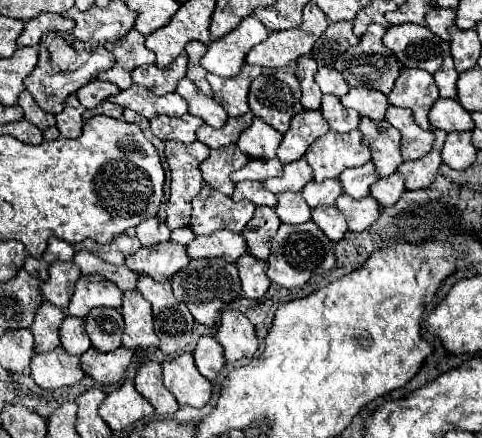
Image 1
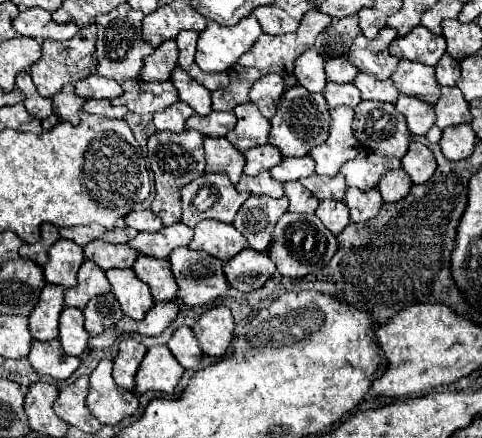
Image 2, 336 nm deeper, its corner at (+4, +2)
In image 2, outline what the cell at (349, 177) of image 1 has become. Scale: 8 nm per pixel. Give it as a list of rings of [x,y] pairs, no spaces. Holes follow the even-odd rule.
[[[361,150],[355,160],[349,160],[341,166],[341,174],[347,180],[347,186],[355,186],[359,190],[371,190],[377,186],[379,176],[383,176],[391,168],[399,168],[399,160],[377,156],[375,152]]]

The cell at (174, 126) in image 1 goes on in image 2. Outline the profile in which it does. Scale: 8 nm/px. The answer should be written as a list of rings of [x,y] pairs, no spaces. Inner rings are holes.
[[[177,102],[169,106],[163,112],[153,114],[153,124],[157,130],[171,130],[171,132],[183,132],[185,130],[185,120],[193,116],[193,108],[185,102]]]

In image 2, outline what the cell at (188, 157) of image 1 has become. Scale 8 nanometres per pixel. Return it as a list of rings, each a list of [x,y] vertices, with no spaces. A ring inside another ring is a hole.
[[[163,130],[163,132],[155,132],[147,142],[147,150],[149,150],[147,156],[155,176],[155,190],[157,190],[151,210],[155,216],[163,220],[165,226],[171,226],[181,220],[181,188],[193,182],[205,170],[203,138],[205,136],[197,130],[183,130],[179,134]]]

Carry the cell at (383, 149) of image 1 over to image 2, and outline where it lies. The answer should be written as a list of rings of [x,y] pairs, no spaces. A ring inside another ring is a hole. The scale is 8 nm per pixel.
[[[359,102],[353,132],[363,148],[395,158],[405,156],[411,140],[405,118],[387,102]]]

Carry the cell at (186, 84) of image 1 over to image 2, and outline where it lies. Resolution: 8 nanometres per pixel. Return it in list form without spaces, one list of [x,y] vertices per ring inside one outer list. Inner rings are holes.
[[[177,66],[171,74],[171,82],[179,92],[179,100],[187,102],[199,116],[207,116],[211,112],[211,92],[197,84],[185,70]]]

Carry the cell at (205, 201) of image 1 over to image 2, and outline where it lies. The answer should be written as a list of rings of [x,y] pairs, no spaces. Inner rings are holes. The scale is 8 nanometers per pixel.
[[[203,174],[181,190],[181,198],[181,222],[193,228],[207,218],[231,224],[237,208],[241,208],[249,198],[249,192],[237,192],[225,174]]]

